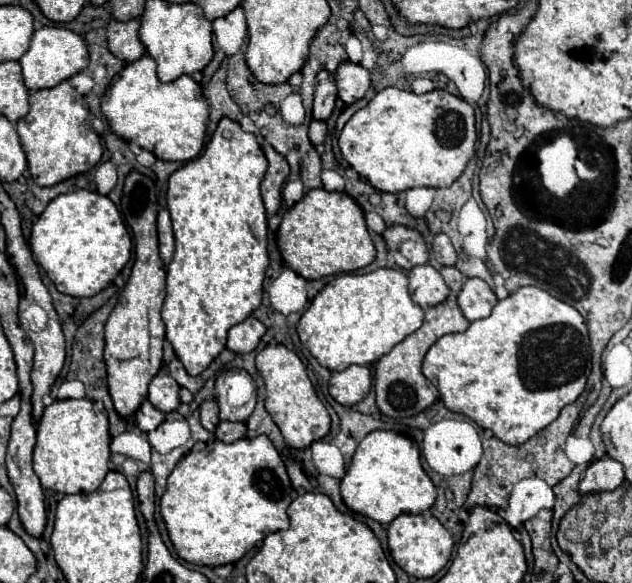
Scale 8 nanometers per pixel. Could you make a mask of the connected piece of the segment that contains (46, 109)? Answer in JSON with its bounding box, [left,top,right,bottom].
[17,81,103,185]

